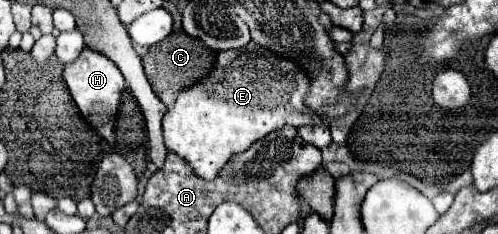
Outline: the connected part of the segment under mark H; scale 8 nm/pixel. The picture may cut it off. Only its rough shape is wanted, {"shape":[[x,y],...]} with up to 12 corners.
{"shape":[[83,48],[63,78],[85,120],[111,138],[125,88],[119,68]]}

